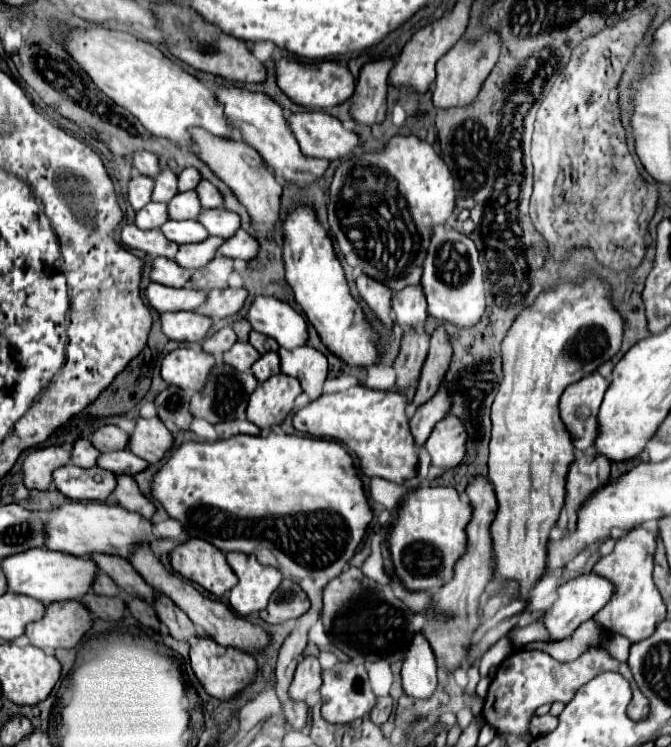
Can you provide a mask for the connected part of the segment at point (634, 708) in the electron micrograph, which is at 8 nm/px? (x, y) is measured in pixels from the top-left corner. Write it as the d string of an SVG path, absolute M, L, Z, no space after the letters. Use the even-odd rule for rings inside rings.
M632 684L632 688L634 688L634 700L632 700L632 704L628 706L628 716L630 716L632 720L640 722L640 720L646 720L646 718L648 718L648 714L650 714L650 702L648 702L648 698L638 690L636 684Z

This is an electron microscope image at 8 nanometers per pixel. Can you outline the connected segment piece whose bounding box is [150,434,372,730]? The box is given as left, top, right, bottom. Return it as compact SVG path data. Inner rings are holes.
M238 434L214 442L186 440L178 448L174 448L170 456L164 458L164 464L150 482L150 494L158 504L164 506L170 518L178 520L184 526L190 536L208 540L222 552L240 550L256 554L262 564L278 568L284 578L296 580L304 588L304 592L308 592L312 608L296 620L294 630L280 648L276 664L278 698L284 708L284 716L292 730L302 730L308 722L308 706L292 704L292 700L288 700L288 686L292 682L298 660L302 658L304 648L308 644L308 632L316 624L318 614L322 612L322 590L330 580L340 576L344 564L352 558L364 538L362 524L366 532L366 526L372 520L370 504L366 500L362 480L358 478L350 454L344 450L342 444L334 440L296 434Z

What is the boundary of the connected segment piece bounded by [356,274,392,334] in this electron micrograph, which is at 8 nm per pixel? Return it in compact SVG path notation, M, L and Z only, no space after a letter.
M360 274L356 278L358 294L368 304L368 308L374 312L374 316L386 326L388 334L392 334L392 316L390 316L390 292L382 284L376 284L376 280L368 280L368 276Z

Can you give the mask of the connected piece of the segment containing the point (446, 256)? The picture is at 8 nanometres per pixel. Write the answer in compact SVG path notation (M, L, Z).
M436 226L436 234L430 240L428 256L424 262L422 290L428 300L428 314L436 320L456 328L472 328L480 322L486 308L484 270L480 266L478 250L468 236L450 226Z

